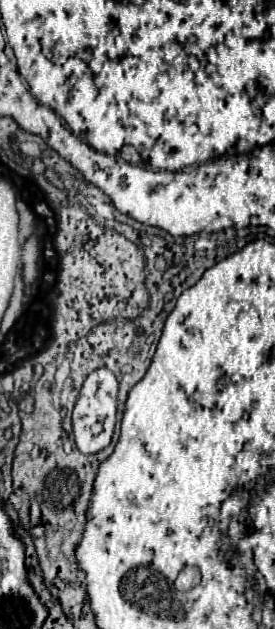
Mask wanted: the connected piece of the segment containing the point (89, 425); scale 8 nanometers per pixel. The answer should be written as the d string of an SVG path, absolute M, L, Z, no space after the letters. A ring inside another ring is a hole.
M106 367L92 371L82 389L80 389L80 397L78 403L72 411L72 425L74 425L74 439L76 439L76 447L86 453L98 453L102 449L106 449L112 441L114 435L114 425L116 425L116 395L118 395L118 381L114 377L114 373Z

